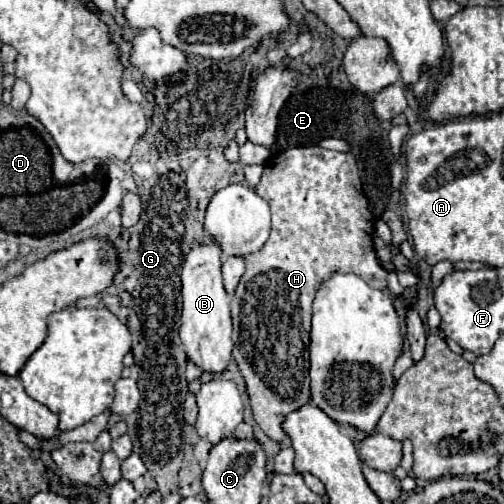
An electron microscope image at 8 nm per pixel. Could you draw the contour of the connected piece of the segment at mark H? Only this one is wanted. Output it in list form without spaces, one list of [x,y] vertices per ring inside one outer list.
[[[295,146],[265,162],[261,182],[255,192],[271,206],[271,234],[261,250],[245,256],[245,274],[235,288],[231,302],[233,314],[233,358],[247,382],[255,422],[263,432],[279,442],[289,444],[281,422],[285,414],[299,410],[311,400],[309,386],[309,336],[311,304],[321,280],[335,272],[353,272],[377,290],[387,288],[387,270],[381,268],[373,248],[375,216],[369,212],[367,198],[361,190],[360,171],[351,152],[333,152],[321,146]]]

